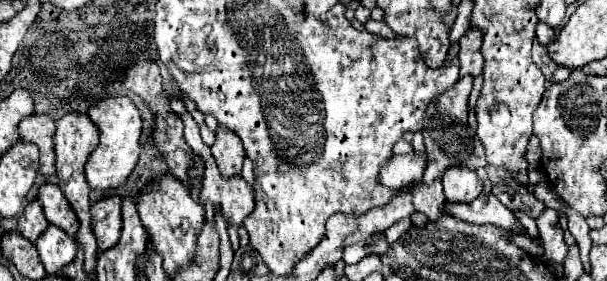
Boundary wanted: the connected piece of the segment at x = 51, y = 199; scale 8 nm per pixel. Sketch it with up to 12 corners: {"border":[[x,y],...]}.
{"border":[[41,185],[37,201],[49,223],[75,237],[79,221],[59,185]]}

